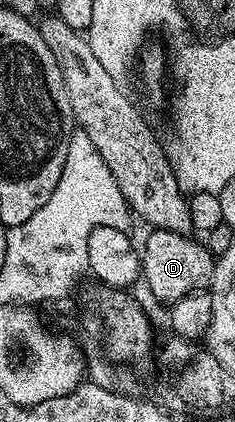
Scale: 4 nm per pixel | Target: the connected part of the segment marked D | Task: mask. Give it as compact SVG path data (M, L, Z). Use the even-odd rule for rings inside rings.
M151 230L146 239L146 248L140 251L141 278L145 281L146 287L165 305L173 305L180 297L184 297L193 291L206 291L212 281L214 272L214 260L216 256L209 251L205 242L195 240L189 235L181 235L170 231Z

